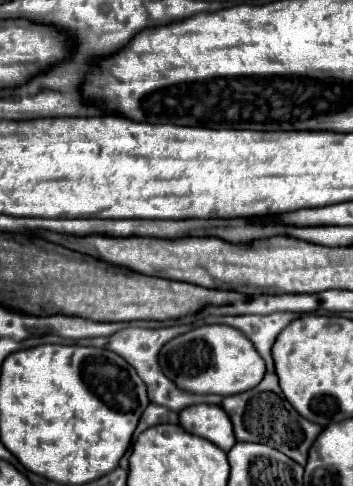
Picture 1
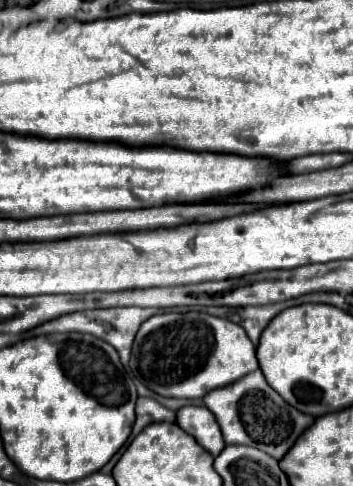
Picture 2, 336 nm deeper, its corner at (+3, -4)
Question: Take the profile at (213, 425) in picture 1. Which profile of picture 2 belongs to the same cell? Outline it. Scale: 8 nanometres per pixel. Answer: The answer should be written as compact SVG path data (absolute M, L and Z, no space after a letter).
M182 406L176 412L176 424L194 436L202 448L206 448L212 456L218 456L222 452L224 438L216 424L216 418L212 412L204 406Z

